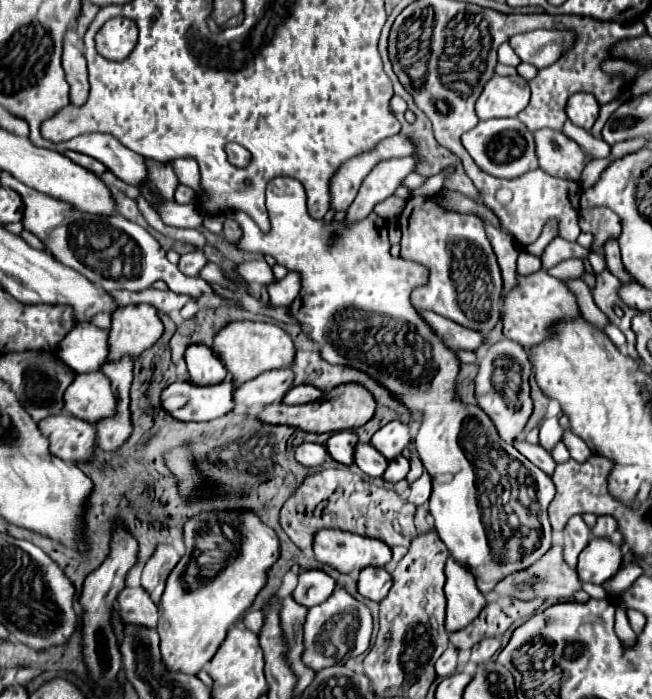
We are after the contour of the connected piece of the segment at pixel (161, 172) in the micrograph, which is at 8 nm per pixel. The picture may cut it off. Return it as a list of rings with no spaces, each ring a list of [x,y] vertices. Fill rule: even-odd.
[[[146,161],[146,165],[150,165],[150,177],[154,177],[154,189],[158,189],[162,197],[174,197],[174,191],[178,187],[178,177],[172,165],[158,165],[156,161]]]

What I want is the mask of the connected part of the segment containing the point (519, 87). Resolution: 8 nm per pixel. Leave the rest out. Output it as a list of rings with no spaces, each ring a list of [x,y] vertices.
[[[494,75],[476,101],[476,113],[480,119],[516,117],[528,105],[528,101],[530,87],[526,79],[522,79],[520,75]]]

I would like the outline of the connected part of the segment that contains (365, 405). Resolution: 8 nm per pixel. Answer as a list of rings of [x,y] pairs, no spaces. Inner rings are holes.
[[[340,385],[338,389],[332,389],[326,393],[326,401],[316,401],[316,403],[306,403],[298,407],[288,407],[288,405],[270,405],[266,407],[258,417],[260,421],[274,423],[274,425],[290,425],[298,427],[302,431],[310,433],[338,433],[346,429],[356,429],[364,423],[368,423],[374,415],[376,401],[370,395],[368,389],[362,389],[362,385]]]

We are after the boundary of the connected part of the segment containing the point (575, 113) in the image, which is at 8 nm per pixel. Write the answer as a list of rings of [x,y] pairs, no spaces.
[[[576,93],[576,95],[570,97],[566,113],[568,113],[568,119],[574,125],[590,131],[592,125],[594,125],[594,121],[598,119],[598,109],[600,109],[600,105],[598,105],[598,101],[594,101],[592,95],[588,95],[588,93],[582,93],[582,95]]]

